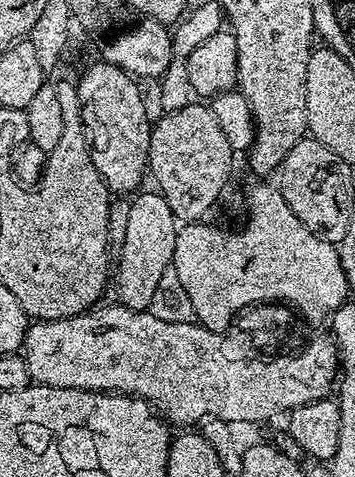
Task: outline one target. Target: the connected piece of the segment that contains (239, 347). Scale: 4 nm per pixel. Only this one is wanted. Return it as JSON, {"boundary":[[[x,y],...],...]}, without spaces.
{"boundary":[[[114,306],[114,308],[94,307],[92,310],[83,312],[79,316],[71,318],[59,318],[58,320],[38,320],[30,323],[25,332],[25,341],[22,342],[19,352],[23,357],[25,373],[29,375],[33,384],[42,384],[48,388],[78,388],[84,392],[116,392],[122,396],[136,396],[138,400],[145,400],[154,412],[160,414],[170,425],[185,424],[181,426],[197,426],[206,418],[211,420],[226,420],[231,426],[237,424],[257,424],[260,420],[269,420],[272,416],[288,413],[299,406],[307,406],[311,402],[319,402],[326,399],[334,391],[335,381],[339,376],[339,353],[336,343],[328,335],[313,340],[306,346],[305,352],[298,356],[277,356],[274,360],[264,360],[249,344],[244,344],[237,336],[222,334],[207,330],[196,322],[183,324],[179,322],[163,322],[153,318],[148,310],[136,312],[130,308]]]}

